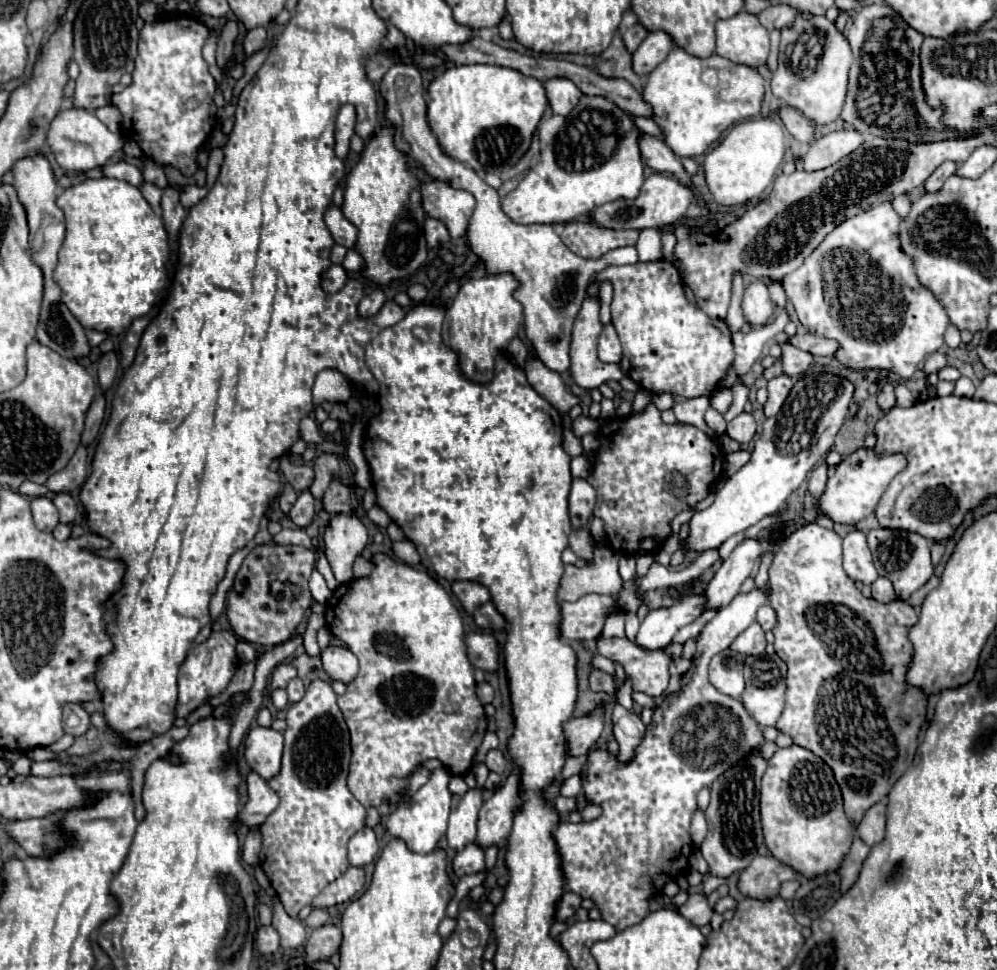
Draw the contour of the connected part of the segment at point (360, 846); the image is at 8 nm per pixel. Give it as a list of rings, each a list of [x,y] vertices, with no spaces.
[[[363,828],[349,840],[349,864],[363,868],[376,860],[380,851],[376,834],[371,828]]]

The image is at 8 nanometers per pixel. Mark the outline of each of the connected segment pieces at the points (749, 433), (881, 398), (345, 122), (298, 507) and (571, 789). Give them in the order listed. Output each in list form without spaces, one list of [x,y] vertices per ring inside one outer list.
[[[743,412],[743,414],[739,414],[737,418],[733,418],[733,420],[727,424],[725,434],[727,434],[729,438],[737,440],[739,444],[747,444],[747,442],[751,442],[751,438],[755,436],[755,428],[757,428],[757,424],[755,424],[753,416],[747,414],[747,412]]]
[[[885,384],[881,388],[881,392],[877,394],[877,404],[883,412],[889,412],[893,406],[895,406],[895,394],[893,394],[893,386],[891,384]]]
[[[343,104],[335,120],[335,154],[341,160],[349,152],[349,138],[353,136],[353,132],[355,132],[355,108],[351,108],[351,104]]]
[[[305,490],[305,492],[299,494],[297,502],[293,504],[293,508],[289,512],[289,518],[299,528],[305,528],[305,526],[309,526],[313,522],[313,516],[315,516],[315,500],[313,500],[311,492]]]
[[[573,774],[561,786],[561,796],[577,796],[581,792],[581,776]]]

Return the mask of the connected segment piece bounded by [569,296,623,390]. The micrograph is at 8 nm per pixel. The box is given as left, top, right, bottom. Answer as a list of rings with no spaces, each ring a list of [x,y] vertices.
[[[585,298],[583,308],[579,310],[579,316],[573,326],[573,338],[571,338],[571,378],[581,388],[597,388],[609,380],[621,380],[623,372],[619,364],[603,364],[597,358],[597,340],[601,334],[601,322],[599,322],[599,300],[597,298]]]

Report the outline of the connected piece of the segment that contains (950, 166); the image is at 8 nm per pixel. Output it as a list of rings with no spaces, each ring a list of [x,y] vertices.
[[[953,160],[943,162],[943,164],[929,176],[929,180],[925,182],[925,188],[927,188],[929,192],[937,192],[937,190],[941,190],[943,182],[945,182],[951,174],[955,174],[955,170],[957,170],[957,162],[953,162]]]

